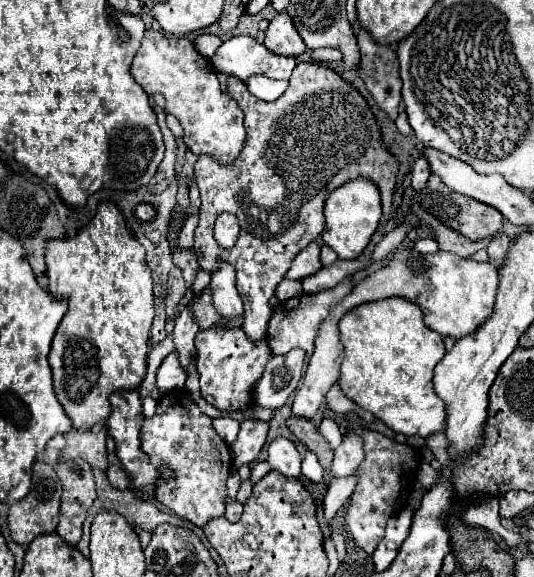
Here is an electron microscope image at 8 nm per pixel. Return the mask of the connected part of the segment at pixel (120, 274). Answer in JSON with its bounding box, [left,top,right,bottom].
[45,204,155,428]

